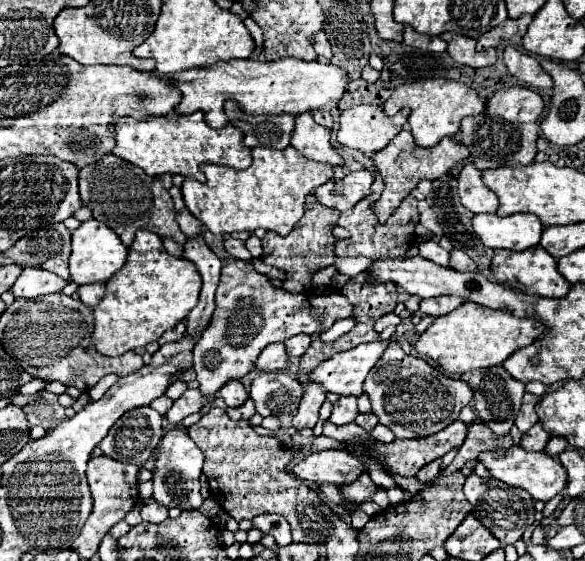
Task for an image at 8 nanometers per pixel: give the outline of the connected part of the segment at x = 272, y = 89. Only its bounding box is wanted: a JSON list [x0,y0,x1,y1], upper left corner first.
[173,58,349,128]

